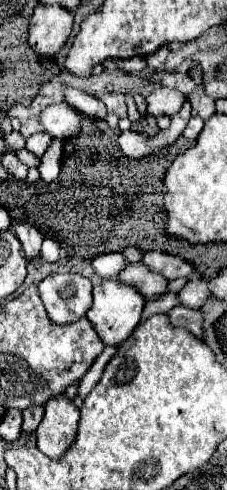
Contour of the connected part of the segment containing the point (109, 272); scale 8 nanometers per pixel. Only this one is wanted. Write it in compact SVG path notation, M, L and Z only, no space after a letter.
M105 253L95 257L91 265L95 267L97 275L107 279L107 277L117 277L129 265L129 261L123 257L123 253Z

